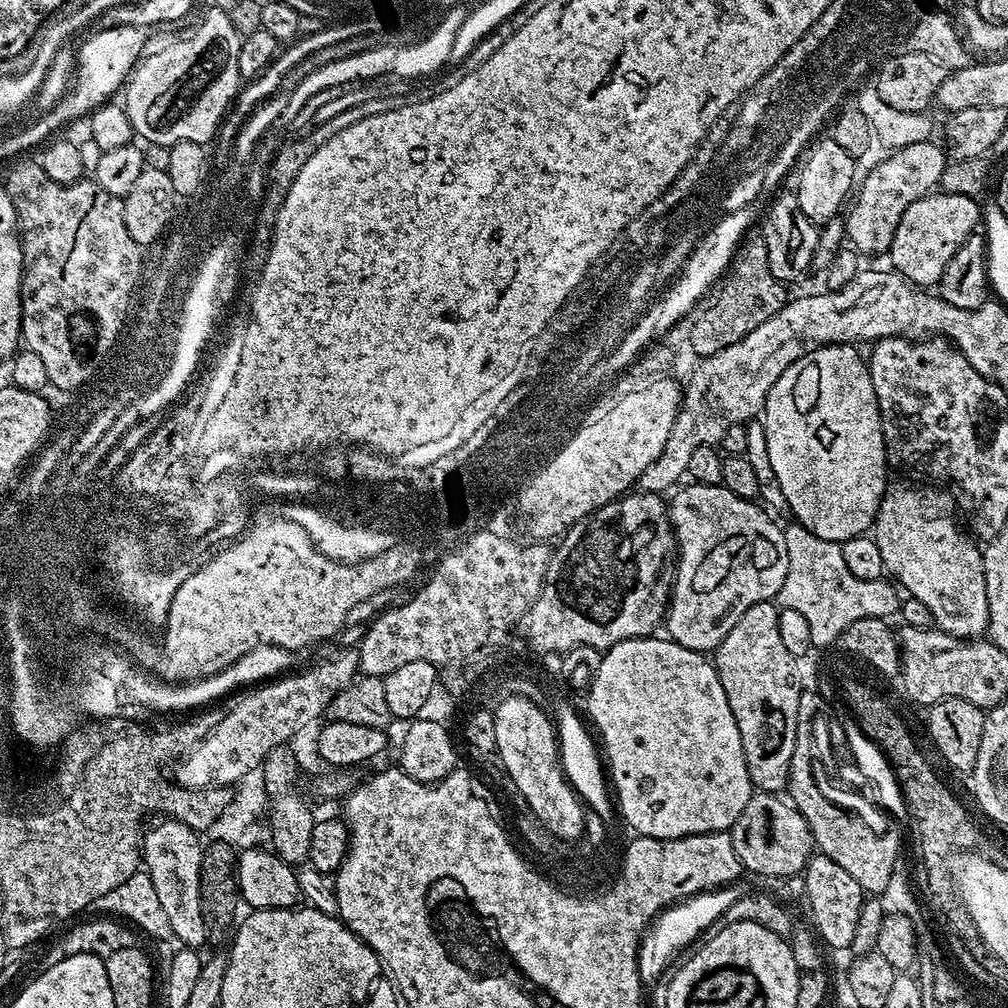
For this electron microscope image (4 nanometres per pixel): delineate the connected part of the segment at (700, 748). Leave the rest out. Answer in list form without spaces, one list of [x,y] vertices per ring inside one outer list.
[[[656,634],[639,636],[637,640],[623,640],[607,649],[601,655],[596,677],[592,680],[592,687],[586,693],[588,712],[592,715],[601,738],[604,739],[602,752],[606,757],[607,767],[610,769],[610,784],[614,789],[615,799],[618,801],[619,815],[620,812],[624,815],[624,820],[633,828],[633,833],[663,840],[673,840],[683,836],[701,836],[707,832],[729,831],[738,818],[738,814],[746,810],[746,802],[750,802],[754,794],[752,779],[748,773],[748,760],[744,757],[742,738],[738,734],[738,722],[730,710],[730,702],[726,702],[726,690],[722,690],[722,682],[716,673],[715,663],[703,652],[690,650],[686,646],[677,644],[671,638],[659,640],[658,637],[659,635]]]

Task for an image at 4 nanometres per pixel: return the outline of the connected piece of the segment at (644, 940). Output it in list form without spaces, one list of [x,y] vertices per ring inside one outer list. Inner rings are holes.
[[[734,882],[721,889],[689,897],[665,909],[656,918],[649,933],[641,937],[637,956],[641,983],[646,986],[656,983],[661,978],[662,970],[670,958],[704,930],[706,932],[722,913],[728,910],[734,902],[738,902],[739,898],[746,896],[749,890],[750,888],[747,888],[744,882]]]

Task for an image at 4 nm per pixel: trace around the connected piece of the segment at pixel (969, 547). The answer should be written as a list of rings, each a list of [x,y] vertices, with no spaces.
[[[924,482],[908,483],[912,484],[889,483],[878,506],[874,535],[878,551],[882,553],[884,571],[908,596],[925,604],[940,631],[961,638],[979,637],[988,630],[984,553],[977,541],[958,523],[956,502],[948,491]]]

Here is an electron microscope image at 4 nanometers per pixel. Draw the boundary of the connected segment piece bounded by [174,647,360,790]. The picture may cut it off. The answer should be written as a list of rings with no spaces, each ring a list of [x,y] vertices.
[[[352,647],[297,676],[284,674],[253,687],[249,696],[242,697],[228,713],[225,711],[202,740],[179,758],[175,765],[175,783],[193,790],[237,785],[242,776],[260,766],[272,750],[287,745],[287,740],[298,735],[307,724],[315,725],[327,713],[332,699],[346,690],[359,672],[360,653]]]

